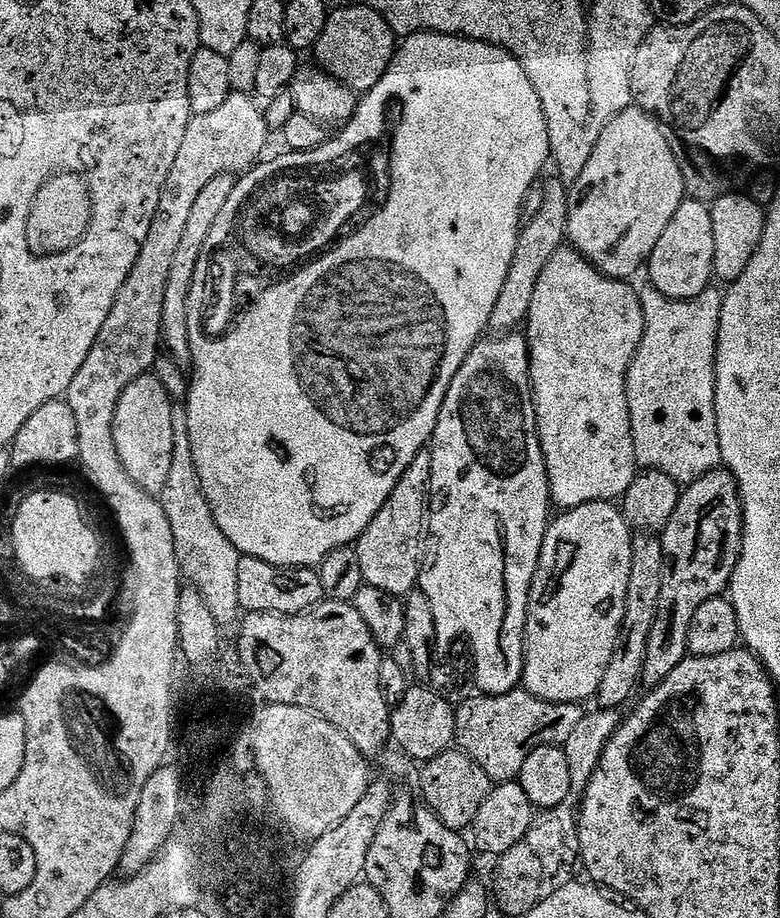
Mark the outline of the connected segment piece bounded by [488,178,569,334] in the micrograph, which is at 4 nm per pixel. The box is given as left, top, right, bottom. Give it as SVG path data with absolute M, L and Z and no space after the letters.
M553 178L544 184L542 210L530 221L530 226L521 228L516 238L514 258L510 262L510 270L506 270L506 282L502 282L502 290L498 290L498 302L494 302L494 310L490 310L488 328L496 334L512 334L516 328L527 321L530 306L534 302L534 290L538 290L538 278L542 278L542 270L546 270L550 258L565 247L568 240L568 189L559 178Z

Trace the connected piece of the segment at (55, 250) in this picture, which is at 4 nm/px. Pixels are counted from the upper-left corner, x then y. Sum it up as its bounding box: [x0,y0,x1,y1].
[26,172,92,256]

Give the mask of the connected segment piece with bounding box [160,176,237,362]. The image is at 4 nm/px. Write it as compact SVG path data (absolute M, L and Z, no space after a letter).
M219 176L198 194L190 210L190 219L186 221L186 231L182 234L182 243L179 244L174 254L174 263L170 266L170 279L166 282L166 294L162 302L162 344L167 355L179 362L191 361L192 351L190 350L190 301L194 296L194 274L200 265L200 255L206 245L213 239L212 231L214 222L218 222L229 211L228 203L230 194L234 194L237 181L230 176Z

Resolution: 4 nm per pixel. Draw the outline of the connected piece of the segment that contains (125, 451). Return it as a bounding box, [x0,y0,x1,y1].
[114,376,174,494]

